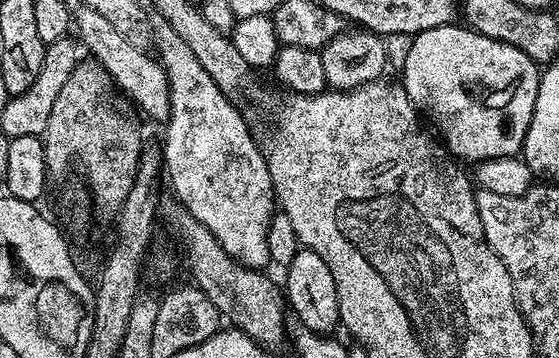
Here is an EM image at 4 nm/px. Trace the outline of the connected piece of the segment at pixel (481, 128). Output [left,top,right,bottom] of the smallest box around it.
[401,24,540,164]

